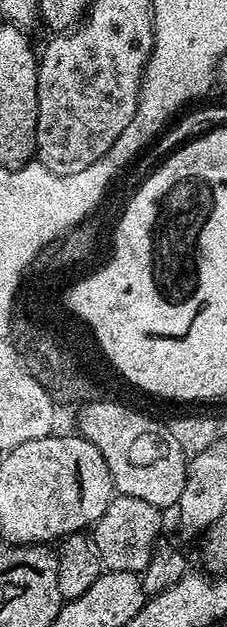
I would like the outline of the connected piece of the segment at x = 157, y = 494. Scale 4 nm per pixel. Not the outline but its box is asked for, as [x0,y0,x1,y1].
[79,400,188,508]

